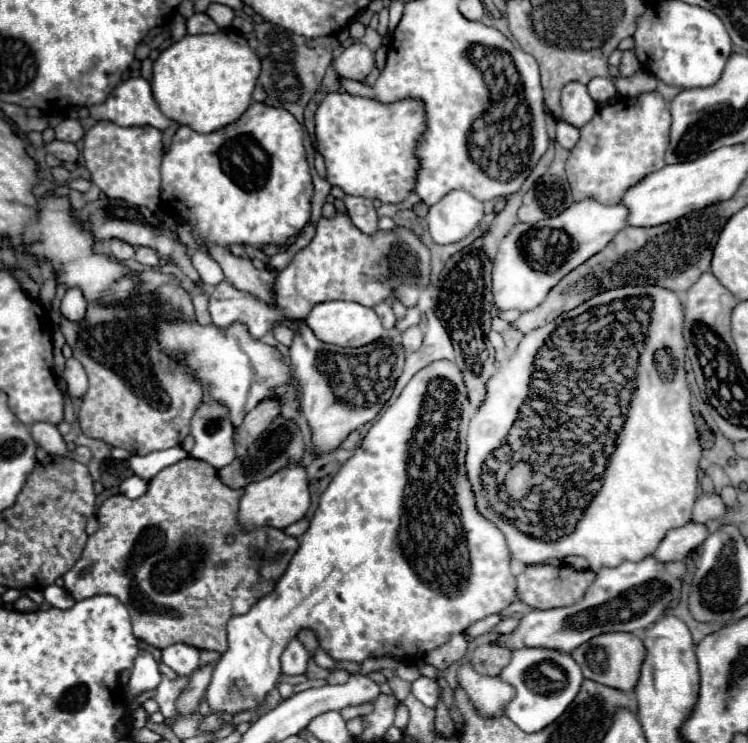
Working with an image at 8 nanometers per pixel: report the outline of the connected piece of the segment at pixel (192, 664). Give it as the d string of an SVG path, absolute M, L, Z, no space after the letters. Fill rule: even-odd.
M175 643L163 649L161 661L177 675L191 675L199 667L199 651L185 643Z

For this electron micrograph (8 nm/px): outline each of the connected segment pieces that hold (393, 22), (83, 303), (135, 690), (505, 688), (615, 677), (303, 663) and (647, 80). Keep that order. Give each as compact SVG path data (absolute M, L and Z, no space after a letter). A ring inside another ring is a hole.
M393 1L389 5L389 39L393 37L393 29L397 27L397 21L401 21L401 13L403 13L403 3Z
M77 287L67 289L65 297L61 299L61 313L69 321L81 321L81 317L85 317L85 311L87 311L87 299L81 293L81 289Z
M139 651L135 659L135 667L131 669L131 679L127 683L129 689L129 699L135 695L155 689L161 683L161 673L159 673L159 663L153 659L149 651Z
M463 663L457 669L457 687L465 691L473 709L485 717L505 715L505 705L513 699L513 685L501 681L501 677L489 677L477 673L473 663Z
M601 633L587 643L579 645L571 657L577 661L577 665L583 671L585 679L597 681L601 685L619 689L619 691L633 691L637 679L639 679L639 669L645 657L645 647L641 643L641 637L635 633Z
M293 639L281 655L281 671L283 675L303 675L307 671L307 661L309 651L299 639Z
M645 75L645 77L615 77L615 85L621 95L625 97L639 97L641 93L655 91L657 77Z

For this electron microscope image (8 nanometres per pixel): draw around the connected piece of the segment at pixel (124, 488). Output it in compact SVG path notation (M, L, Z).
M137 475L125 479L125 481L121 483L121 487L119 487L119 493L125 495L125 497L129 497L129 499L137 499L137 497L141 497L145 491L147 491L147 481L139 479Z

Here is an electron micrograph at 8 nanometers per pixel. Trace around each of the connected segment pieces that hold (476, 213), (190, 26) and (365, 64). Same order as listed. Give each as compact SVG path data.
M449 191L437 201L427 219L435 243L449 245L467 237L483 217L483 203L465 191Z
M195 13L193 17L187 19L187 33L197 35L197 33L217 33L219 27L205 15L205 13Z
M353 43L333 61L333 65L339 77L363 81L375 67L375 55L367 45Z

